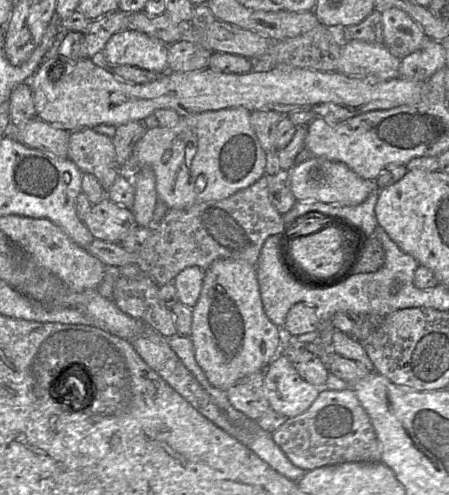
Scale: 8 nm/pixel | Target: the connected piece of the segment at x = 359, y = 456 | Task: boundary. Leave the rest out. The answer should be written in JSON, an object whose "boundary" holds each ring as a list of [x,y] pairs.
{"boundary":[[[351,387],[345,390],[323,388],[304,413],[288,418],[272,434],[286,457],[307,471],[350,462],[381,462],[381,446],[371,420]]]}

